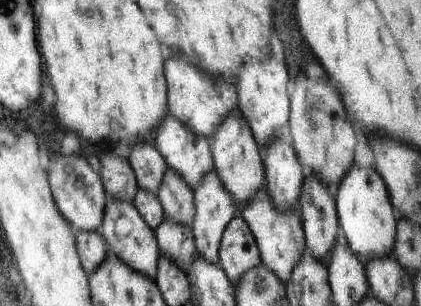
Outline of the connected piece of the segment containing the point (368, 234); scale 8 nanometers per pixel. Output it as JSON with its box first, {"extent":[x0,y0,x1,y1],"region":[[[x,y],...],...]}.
{"extent":[334,164,398,264],"region":[[[354,164],[336,189],[334,198],[339,225],[345,233],[352,253],[364,264],[368,263],[368,260],[382,259],[392,255],[398,215],[380,174],[374,169],[362,169]]]}

